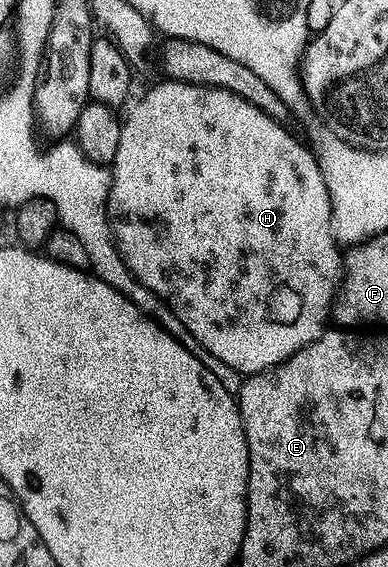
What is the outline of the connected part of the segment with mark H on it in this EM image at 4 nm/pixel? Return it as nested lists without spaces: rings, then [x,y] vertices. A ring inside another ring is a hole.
[[[174,81],[164,82],[165,83],[157,84],[156,87],[149,88],[135,104],[133,104],[134,102],[130,104],[130,107],[132,106],[131,112],[128,113],[127,119],[125,115],[125,118],[122,120],[121,145],[117,145],[115,161],[110,164],[109,167],[111,172],[110,202],[113,204],[113,223],[115,238],[119,244],[119,251],[123,255],[125,265],[134,273],[137,281],[141,281],[141,285],[145,285],[145,289],[149,289],[162,303],[167,304],[171,312],[179,318],[185,330],[188,331],[205,350],[213,353],[213,357],[217,357],[217,361],[225,361],[225,365],[229,365],[229,369],[239,372],[240,376],[255,375],[258,371],[267,371],[270,367],[276,367],[277,364],[283,363],[290,355],[297,353],[305,345],[313,342],[318,335],[323,334],[325,328],[328,326],[331,305],[335,302],[335,292],[339,290],[339,280],[343,273],[343,255],[341,254],[341,244],[335,237],[335,222],[331,219],[331,202],[329,201],[327,186],[323,180],[319,163],[315,160],[314,150],[298,143],[298,141],[283,128],[284,124],[280,122],[280,120],[269,117],[264,111],[257,109],[257,105],[249,105],[249,101],[237,97],[237,93],[229,93],[220,87],[202,87],[201,85],[193,85],[192,83],[176,83]]]

